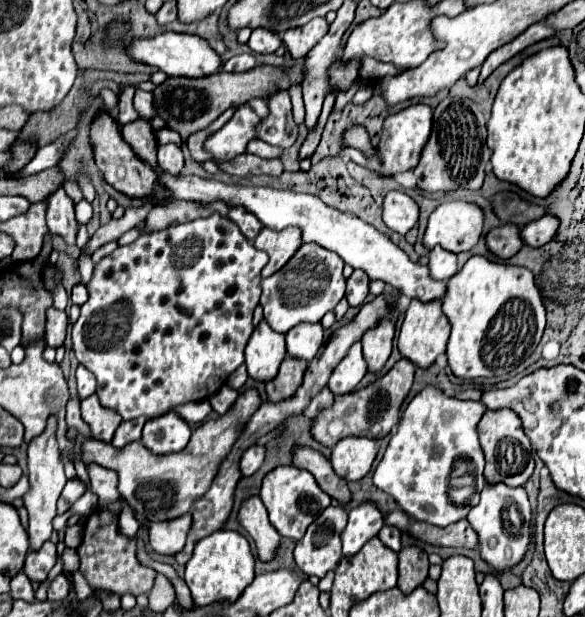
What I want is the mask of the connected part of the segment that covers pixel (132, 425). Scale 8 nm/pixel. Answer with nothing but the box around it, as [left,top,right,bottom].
[111,418,147,448]

